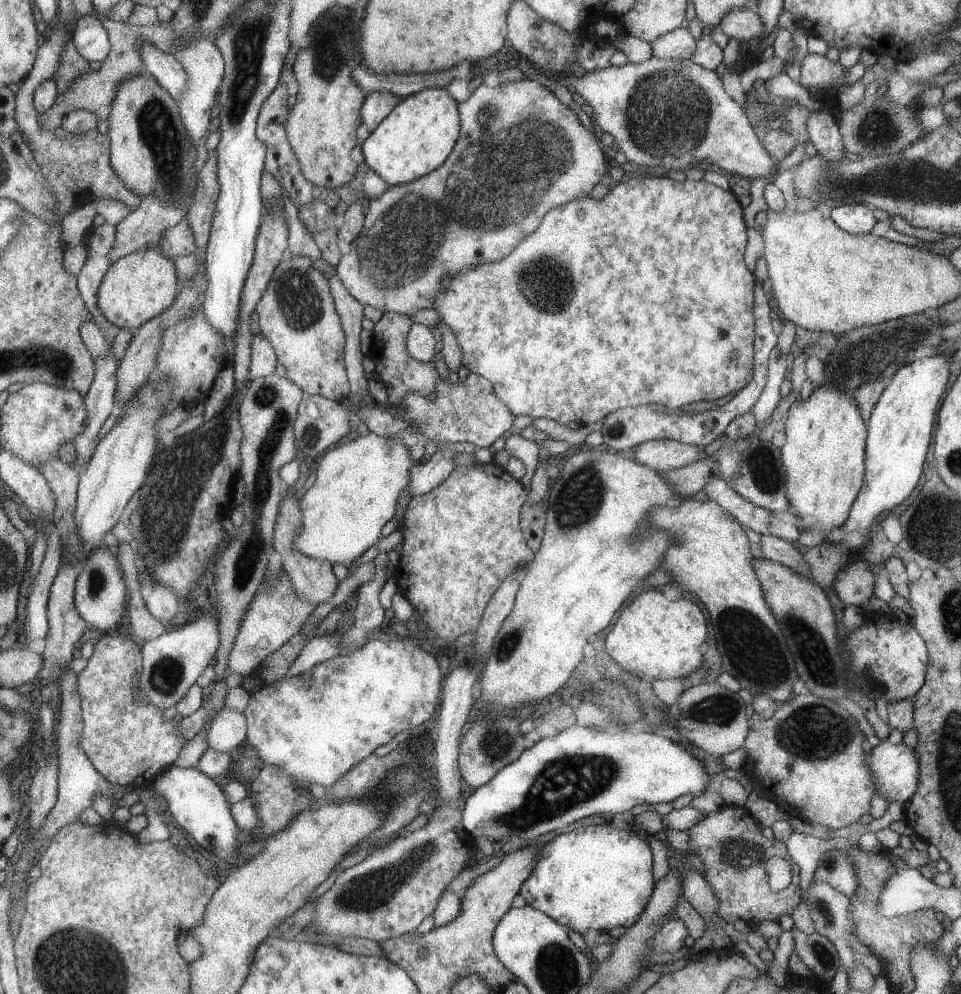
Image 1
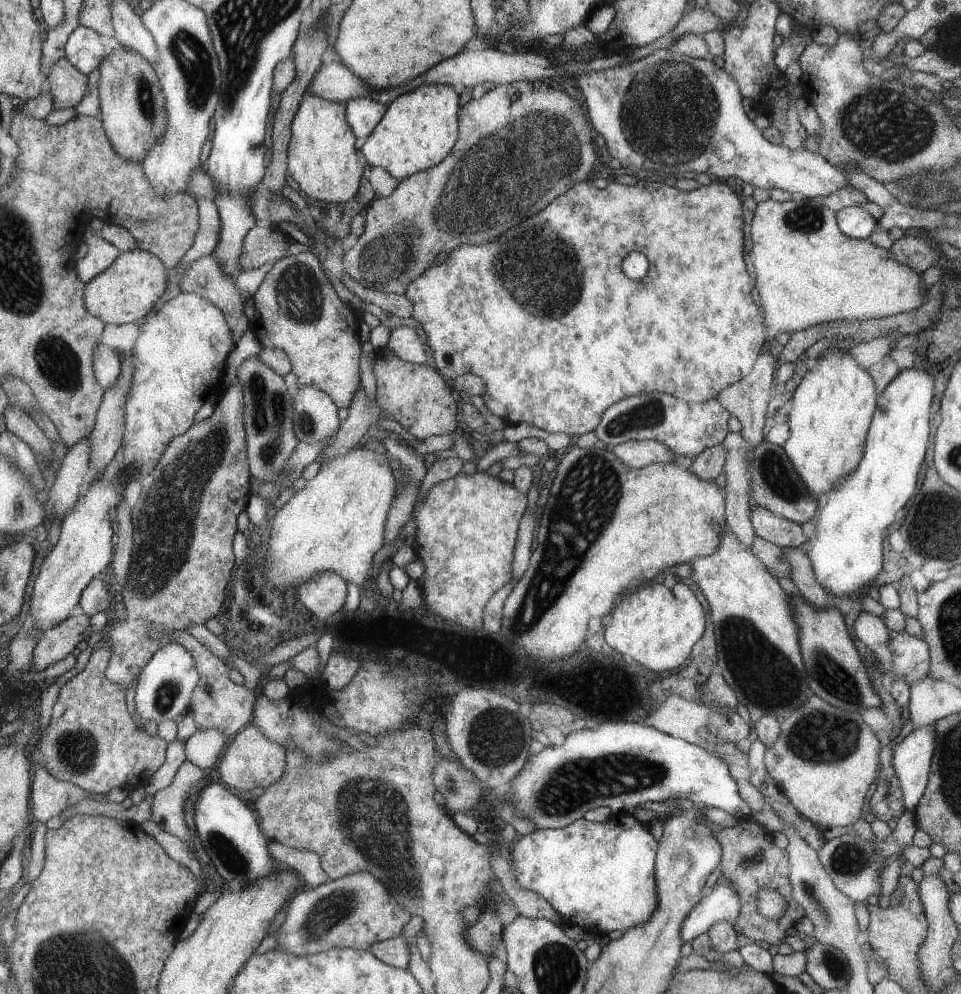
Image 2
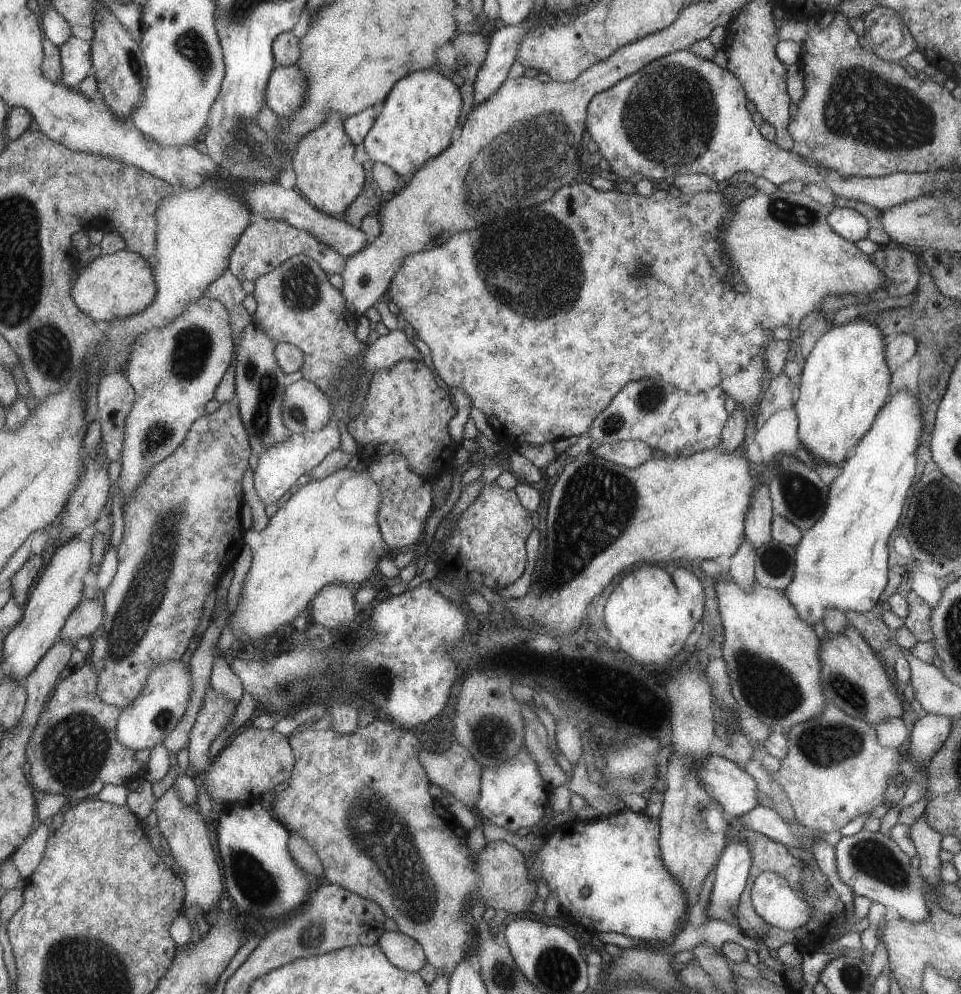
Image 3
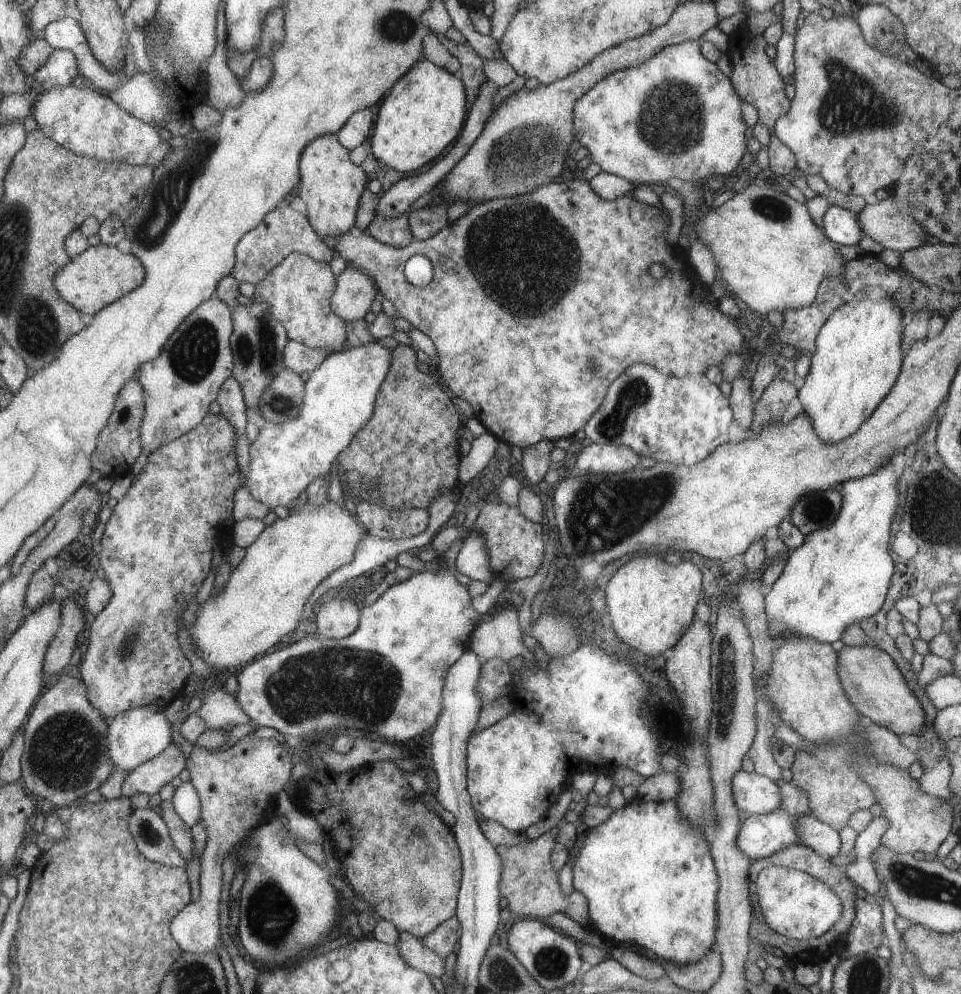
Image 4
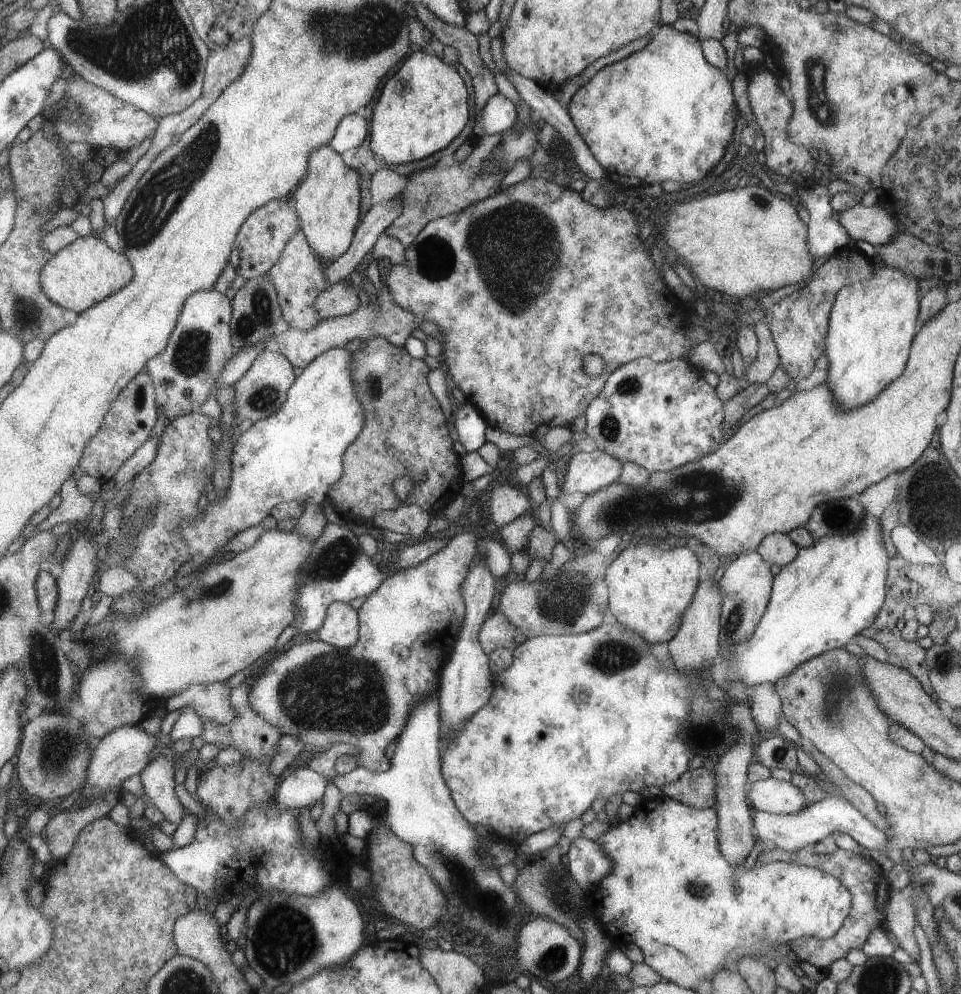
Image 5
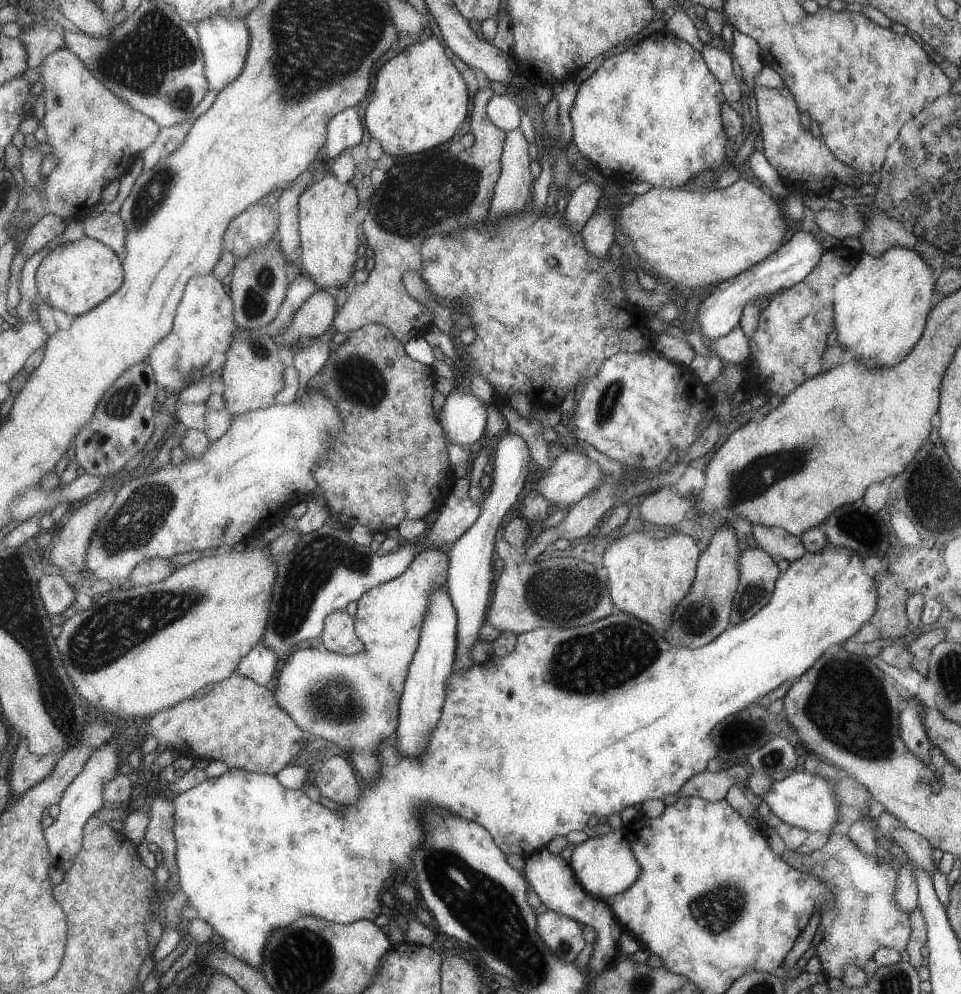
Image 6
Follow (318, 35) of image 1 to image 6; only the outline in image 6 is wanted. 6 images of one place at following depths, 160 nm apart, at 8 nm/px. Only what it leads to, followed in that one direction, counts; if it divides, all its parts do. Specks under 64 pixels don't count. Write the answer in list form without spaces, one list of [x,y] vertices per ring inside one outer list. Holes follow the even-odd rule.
[[[331,172],[325,173],[321,180],[313,181],[299,196],[299,235],[302,253],[298,266],[302,271],[301,274],[309,277],[312,283],[318,286],[318,290],[328,286],[336,286],[338,289],[343,287],[353,272],[353,262],[357,258],[357,254],[355,254],[357,230],[355,230],[352,212],[356,208],[356,188],[349,181],[342,183]]]

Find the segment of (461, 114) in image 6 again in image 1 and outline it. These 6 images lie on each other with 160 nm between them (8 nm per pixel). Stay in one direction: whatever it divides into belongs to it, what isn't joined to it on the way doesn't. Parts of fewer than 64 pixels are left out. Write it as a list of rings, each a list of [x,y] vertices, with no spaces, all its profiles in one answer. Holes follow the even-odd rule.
[[[437,87],[420,90],[401,99],[361,143],[363,166],[373,169],[388,186],[405,184],[431,173],[451,156],[459,140],[458,108],[452,96]]]

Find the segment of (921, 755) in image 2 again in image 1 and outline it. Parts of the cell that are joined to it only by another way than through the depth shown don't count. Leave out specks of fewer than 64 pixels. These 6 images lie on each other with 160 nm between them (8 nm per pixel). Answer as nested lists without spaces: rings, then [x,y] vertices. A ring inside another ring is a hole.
[[[885,740],[867,749],[865,753],[864,765],[868,767],[869,774],[873,775],[878,794],[887,801],[907,804],[909,798],[915,793],[916,786],[919,785],[919,755],[915,750],[908,748],[909,746],[905,746],[901,741],[891,744]]]

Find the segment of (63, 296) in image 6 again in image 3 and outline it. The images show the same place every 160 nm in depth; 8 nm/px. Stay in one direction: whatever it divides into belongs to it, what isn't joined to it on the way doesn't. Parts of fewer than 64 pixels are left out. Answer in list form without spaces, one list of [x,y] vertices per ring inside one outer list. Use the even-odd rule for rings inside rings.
[[[126,248],[113,254],[99,255],[86,267],[74,282],[72,295],[77,306],[96,321],[104,323],[116,319],[128,319],[143,310],[156,296],[155,276],[151,276],[151,264],[135,251]]]

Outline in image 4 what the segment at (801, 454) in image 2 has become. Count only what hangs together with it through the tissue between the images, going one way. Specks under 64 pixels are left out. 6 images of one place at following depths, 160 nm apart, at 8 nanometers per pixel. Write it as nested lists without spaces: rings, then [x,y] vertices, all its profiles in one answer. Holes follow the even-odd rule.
[[[887,296],[879,302],[866,299],[845,303],[837,307],[832,316],[824,322],[823,328],[816,334],[816,348],[809,356],[810,367],[804,377],[804,384],[796,394],[821,442],[835,445],[851,436],[860,428],[860,424],[875,412],[877,405],[892,389],[903,362],[904,352],[900,342],[904,324],[900,308]]]

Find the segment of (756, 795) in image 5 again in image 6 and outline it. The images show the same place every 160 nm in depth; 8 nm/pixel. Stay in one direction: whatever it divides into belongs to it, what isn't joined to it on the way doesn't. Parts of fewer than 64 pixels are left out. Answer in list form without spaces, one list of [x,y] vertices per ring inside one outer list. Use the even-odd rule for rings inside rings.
[[[807,771],[789,772],[782,780],[773,781],[762,796],[762,804],[769,806],[769,810],[785,822],[785,824],[803,829],[807,833],[819,832],[821,834],[831,834],[831,827],[840,821],[840,812],[837,807],[839,800],[836,798],[834,784],[812,775]]]

